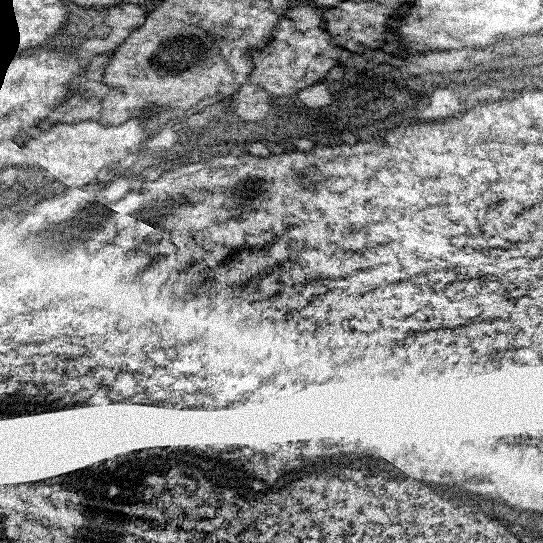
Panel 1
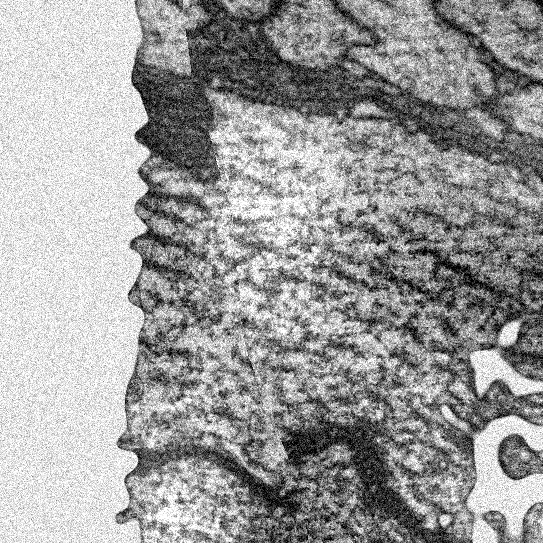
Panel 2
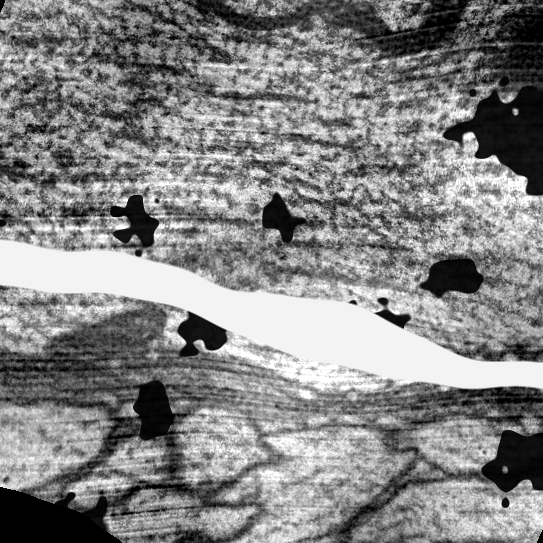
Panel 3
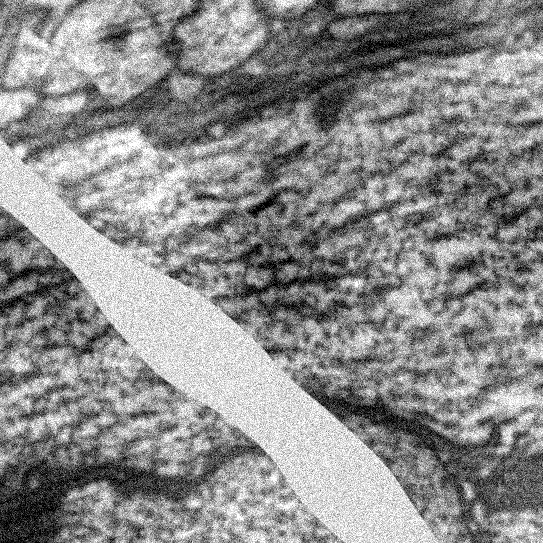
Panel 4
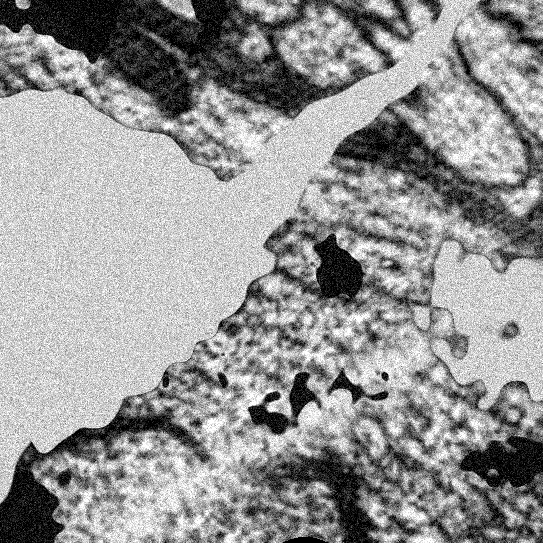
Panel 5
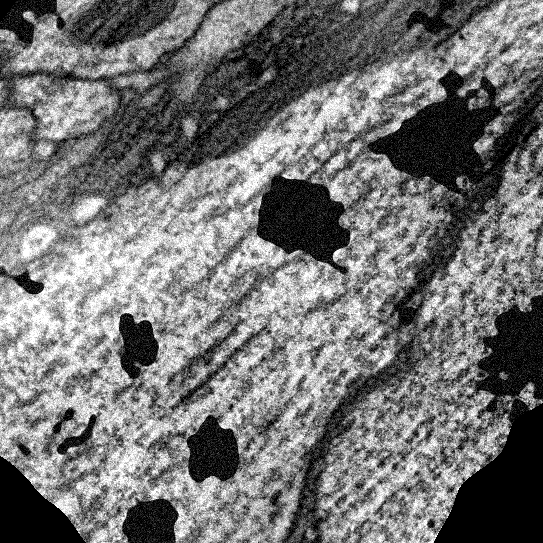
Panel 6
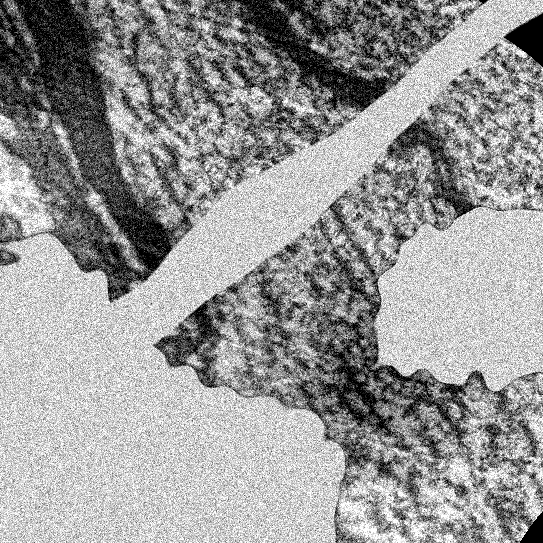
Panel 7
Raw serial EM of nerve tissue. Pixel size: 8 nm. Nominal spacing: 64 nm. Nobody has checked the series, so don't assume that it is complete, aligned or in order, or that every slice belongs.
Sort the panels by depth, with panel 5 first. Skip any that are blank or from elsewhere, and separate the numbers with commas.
5, 2, 3, 4, 1, 7, 6

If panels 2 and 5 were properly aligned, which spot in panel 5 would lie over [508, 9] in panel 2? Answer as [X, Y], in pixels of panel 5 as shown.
[533, 71]

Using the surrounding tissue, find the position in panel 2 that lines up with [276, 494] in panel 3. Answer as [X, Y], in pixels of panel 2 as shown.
[371, 0]

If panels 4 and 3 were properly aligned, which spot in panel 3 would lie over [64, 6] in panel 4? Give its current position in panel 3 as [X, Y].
[343, 531]

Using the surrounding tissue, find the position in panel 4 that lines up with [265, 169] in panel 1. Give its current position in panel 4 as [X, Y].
[192, 165]

